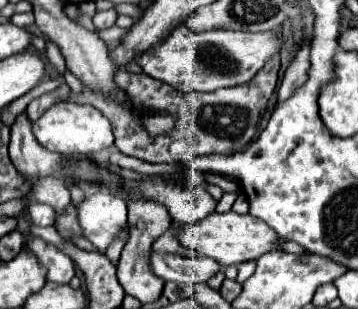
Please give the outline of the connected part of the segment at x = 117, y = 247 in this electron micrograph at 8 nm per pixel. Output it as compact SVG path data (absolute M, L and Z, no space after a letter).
M128 227L124 229L124 233L120 235L120 239L116 241L116 243L112 243L110 247L108 247L108 251L106 251L106 255L108 255L108 259L116 265L120 258L122 247L124 247L124 243L126 243L126 239L128 239Z

